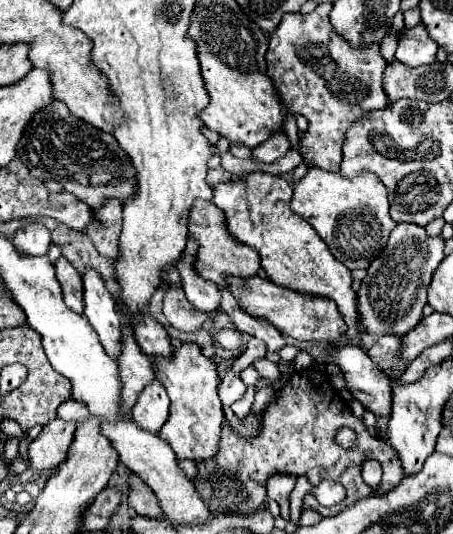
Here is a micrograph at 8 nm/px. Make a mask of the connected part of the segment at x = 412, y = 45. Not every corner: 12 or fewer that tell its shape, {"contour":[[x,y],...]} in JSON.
{"contour":[[419,23],[399,41],[397,59],[407,67],[435,61],[437,43]]}

